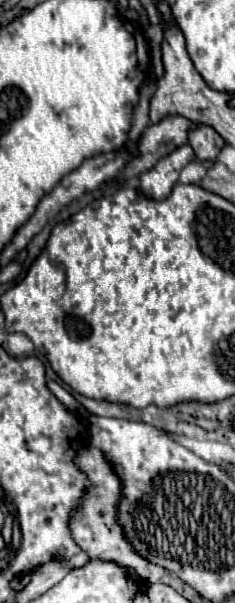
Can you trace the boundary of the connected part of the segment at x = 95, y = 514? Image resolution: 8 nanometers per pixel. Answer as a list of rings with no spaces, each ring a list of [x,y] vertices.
[[[78,452],[74,458],[74,464],[80,472],[84,472],[88,476],[88,482],[90,482],[84,490],[80,506],[76,510],[72,510],[72,514],[70,514],[68,526],[70,526],[74,542],[92,560],[114,562],[116,566],[130,570],[130,574],[140,578],[142,582],[148,582],[148,584],[158,582],[166,574],[166,570],[146,562],[144,558],[138,558],[138,554],[134,554],[134,550],[130,550],[130,546],[126,546],[126,540],[122,538],[122,530],[118,530],[118,522],[114,522],[114,502],[118,502],[118,490],[120,490],[118,476],[110,474],[110,466],[106,466],[106,460],[102,458],[100,452]]]

